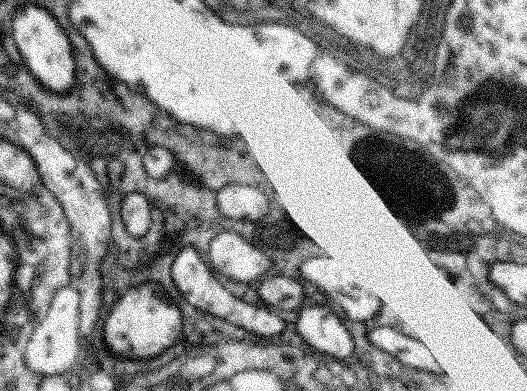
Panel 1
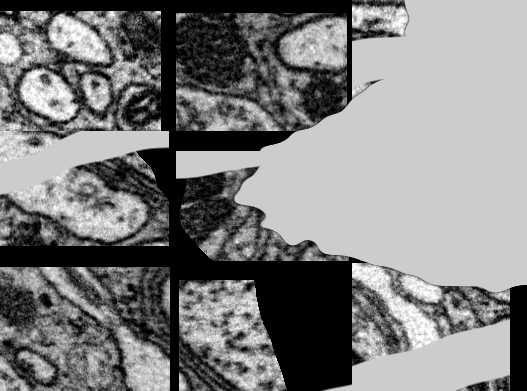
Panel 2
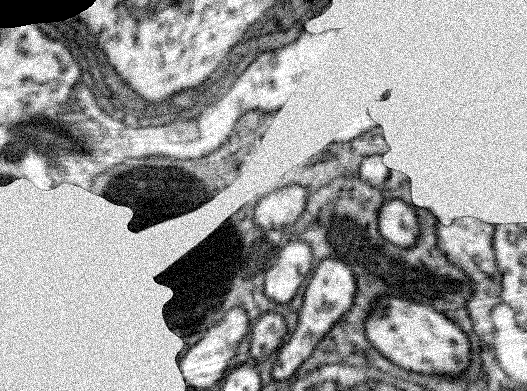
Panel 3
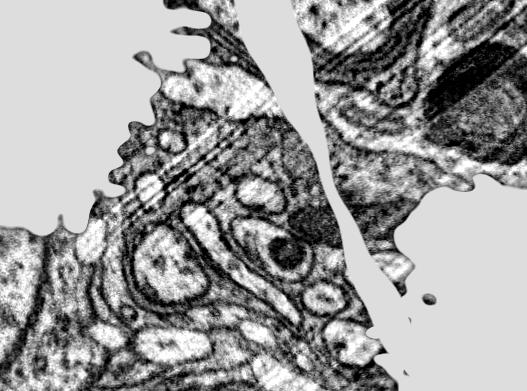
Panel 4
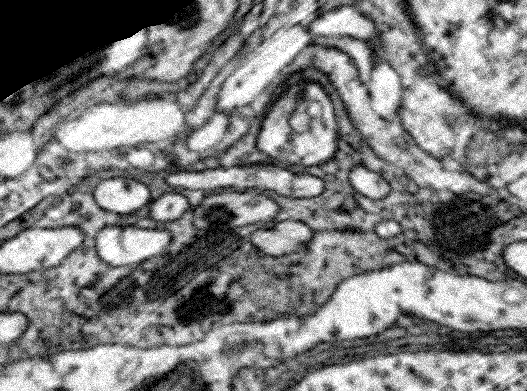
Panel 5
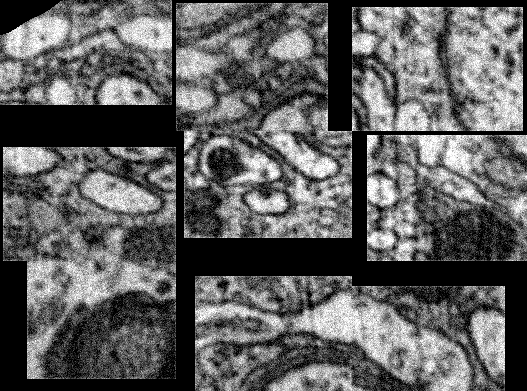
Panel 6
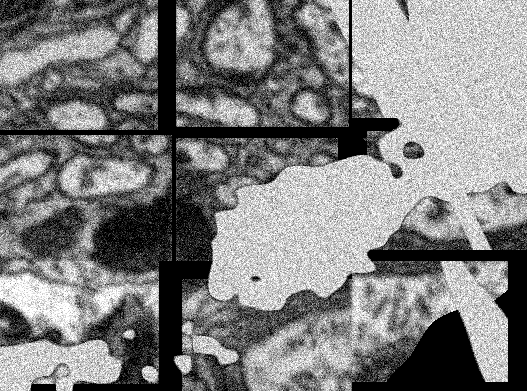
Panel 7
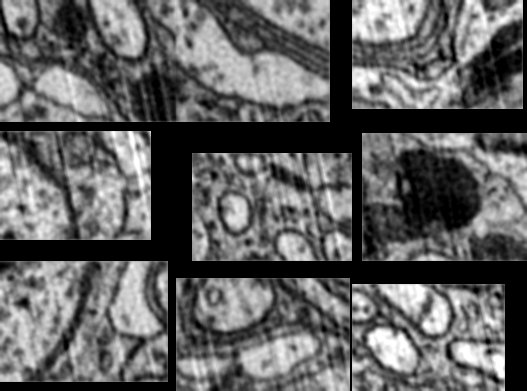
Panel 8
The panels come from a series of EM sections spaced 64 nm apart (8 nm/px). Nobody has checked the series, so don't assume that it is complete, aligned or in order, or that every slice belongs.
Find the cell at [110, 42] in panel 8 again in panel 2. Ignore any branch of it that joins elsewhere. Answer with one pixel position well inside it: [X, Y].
[329, 42]

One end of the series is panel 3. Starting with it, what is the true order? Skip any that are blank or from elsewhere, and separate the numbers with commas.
3, 1, 7, 8, 5, 4, 6, 2

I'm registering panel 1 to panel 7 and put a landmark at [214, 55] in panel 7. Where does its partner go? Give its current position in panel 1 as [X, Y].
[175, 322]

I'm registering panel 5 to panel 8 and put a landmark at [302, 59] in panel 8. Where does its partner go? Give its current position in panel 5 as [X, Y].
[351, 342]

